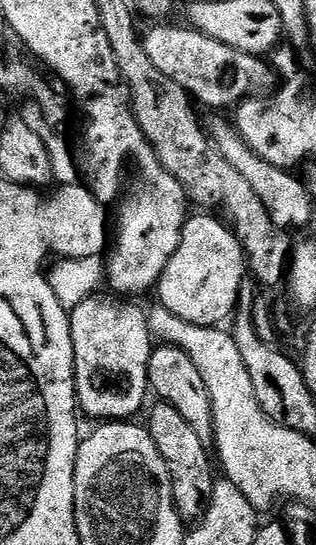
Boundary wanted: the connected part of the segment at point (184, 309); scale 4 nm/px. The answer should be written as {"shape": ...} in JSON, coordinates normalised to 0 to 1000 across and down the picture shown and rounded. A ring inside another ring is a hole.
{"shape":[[[620,393],[595,396],[573,446],[513,501],[497,525],[500,554],[604,596],[693,600],[715,594],[753,565],[759,530],[782,512],[778,472],[725,413],[690,396]]]}

